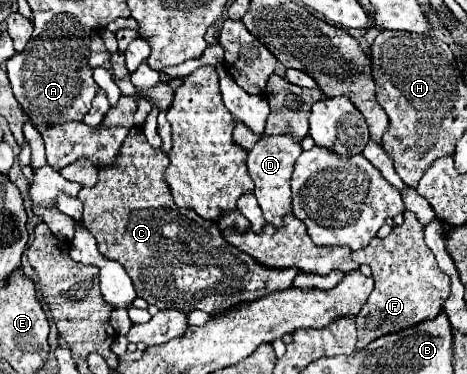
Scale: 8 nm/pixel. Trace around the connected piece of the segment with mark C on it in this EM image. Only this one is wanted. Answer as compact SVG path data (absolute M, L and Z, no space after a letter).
M132 127L116 165L102 167L98 183L78 193L84 205L84 227L94 235L102 255L124 265L138 297L158 305L158 309L180 309L182 313L200 309L218 315L236 303L290 289L300 269L270 269L258 263L252 255L232 247L220 235L216 223L204 221L192 209L182 209L172 201L164 181L168 163L168 155L162 149L152 149L142 129Z

